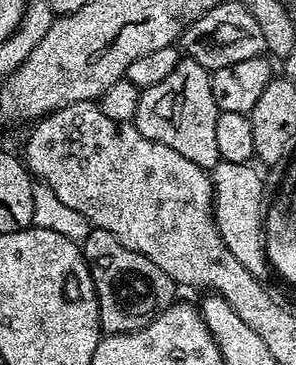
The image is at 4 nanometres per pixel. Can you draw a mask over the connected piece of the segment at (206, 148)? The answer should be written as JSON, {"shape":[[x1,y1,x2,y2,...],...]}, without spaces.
{"shape":[[182,58,176,70,172,70,164,82,156,82,156,86,143,91,132,123,138,127,140,134,144,134,144,138,160,142,176,150,176,154,184,154,184,158,188,158,188,162,196,162,196,166,213,170,219,161,216,150,218,113,212,98,212,82,207,65,194,58]]}

